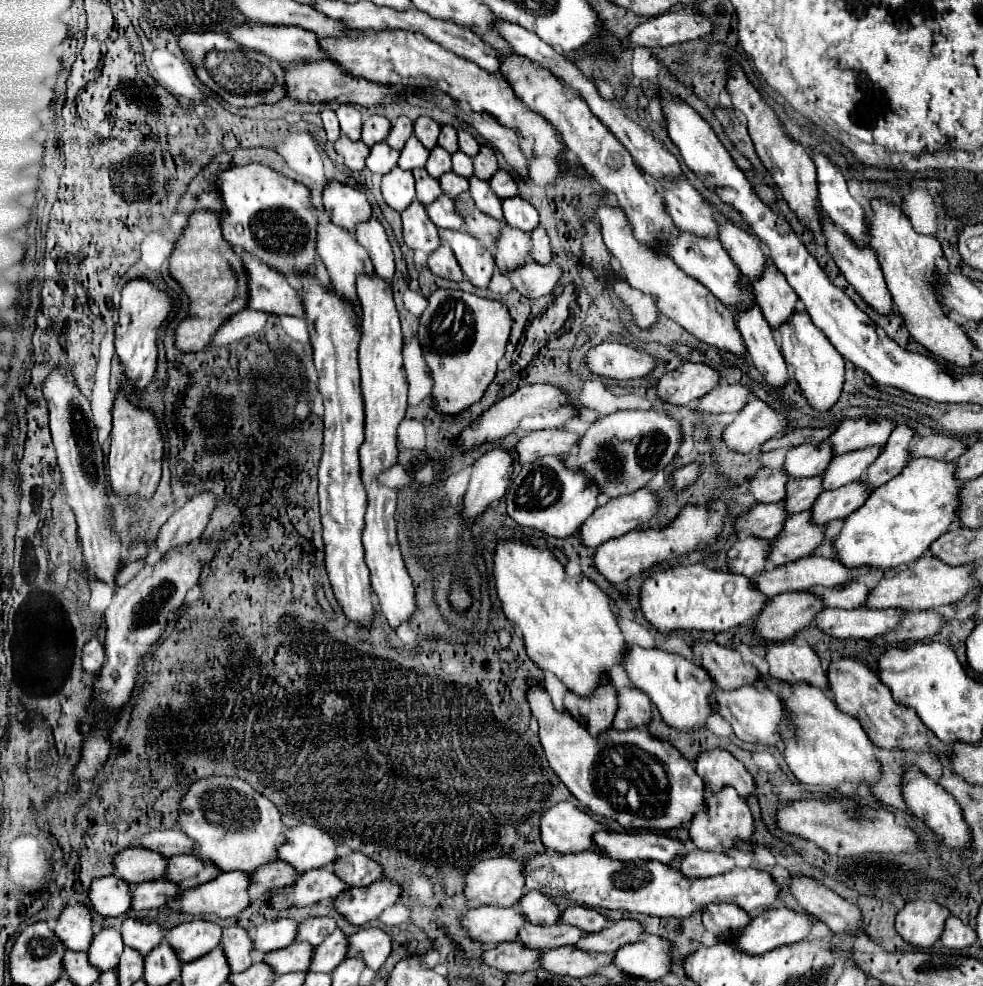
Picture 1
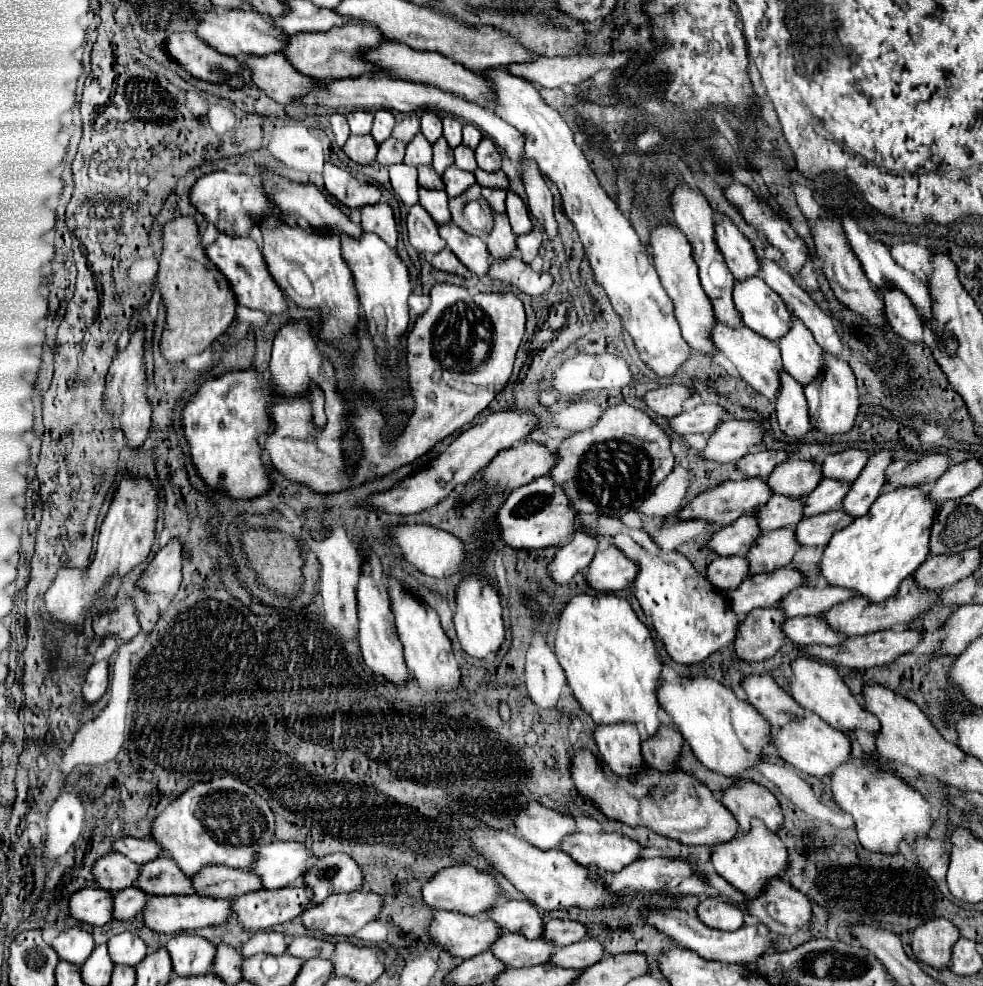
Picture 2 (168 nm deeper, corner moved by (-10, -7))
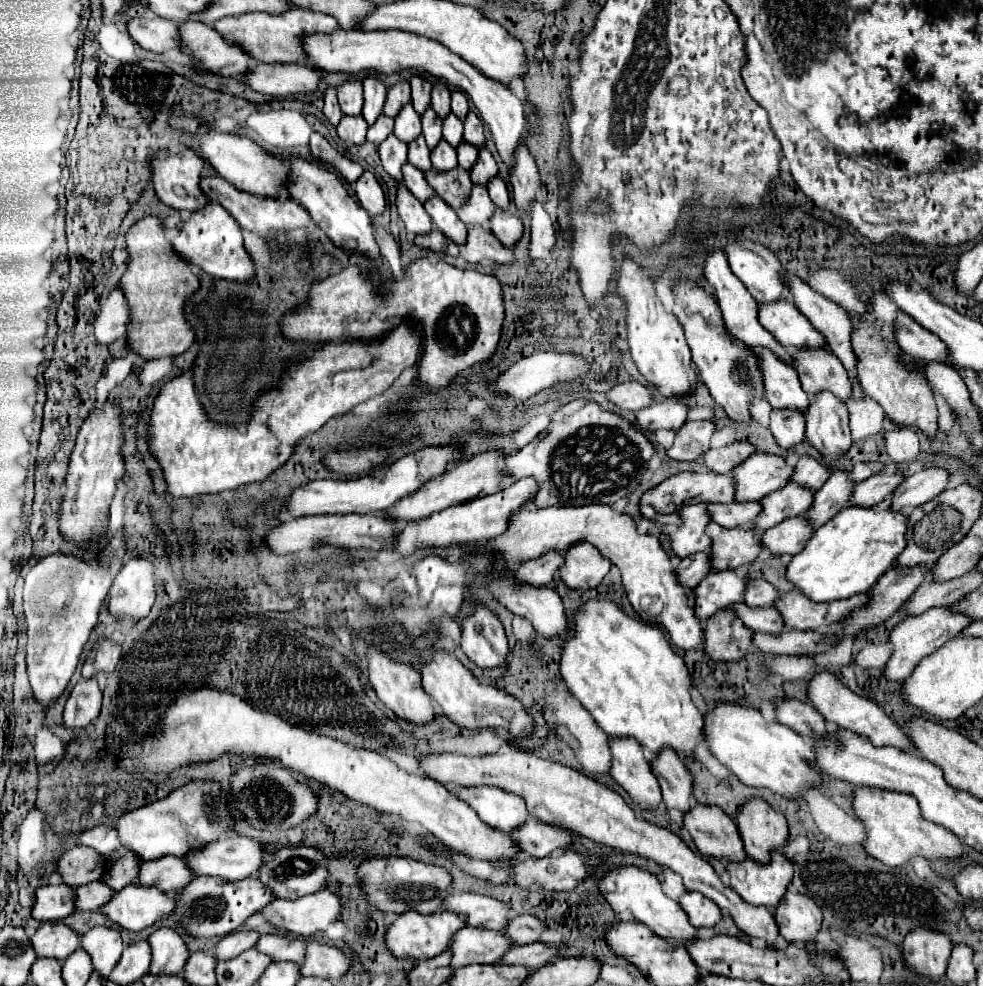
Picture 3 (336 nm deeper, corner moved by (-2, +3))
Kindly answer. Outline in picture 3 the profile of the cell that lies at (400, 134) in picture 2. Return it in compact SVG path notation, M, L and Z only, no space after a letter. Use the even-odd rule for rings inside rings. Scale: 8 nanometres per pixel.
M402 80L402 82L396 82L394 86L388 88L388 96L384 102L384 114L396 116L406 102L410 102L410 82Z

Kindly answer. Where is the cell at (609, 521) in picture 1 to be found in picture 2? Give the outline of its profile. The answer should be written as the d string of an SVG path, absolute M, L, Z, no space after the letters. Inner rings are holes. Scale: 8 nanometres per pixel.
M578 530L554 556L550 568L550 576L558 584L566 584L574 578L574 574L582 572L584 568L590 566L594 552L598 548L600 538L592 536L586 530Z

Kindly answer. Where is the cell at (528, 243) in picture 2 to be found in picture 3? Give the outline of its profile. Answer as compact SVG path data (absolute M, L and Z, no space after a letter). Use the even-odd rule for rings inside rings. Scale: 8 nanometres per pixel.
M496 208L488 226L494 232L494 236L508 248L512 248L522 236L522 220L510 210Z

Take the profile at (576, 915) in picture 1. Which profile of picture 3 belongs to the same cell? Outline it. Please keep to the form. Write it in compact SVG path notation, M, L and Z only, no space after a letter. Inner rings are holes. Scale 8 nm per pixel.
M524 914L524 916L514 916L512 920L508 920L506 928L502 928L502 934L508 936L512 944L522 946L522 944L536 942L544 930L546 926L536 916Z

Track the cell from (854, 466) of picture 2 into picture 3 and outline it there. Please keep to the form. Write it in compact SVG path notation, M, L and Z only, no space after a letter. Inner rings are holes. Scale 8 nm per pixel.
M802 456L796 462L794 472L788 482L798 484L810 492L816 492L818 488L822 488L822 484L828 480L828 476L830 476L830 472L826 470L826 466L822 466L818 460L814 460L810 456Z

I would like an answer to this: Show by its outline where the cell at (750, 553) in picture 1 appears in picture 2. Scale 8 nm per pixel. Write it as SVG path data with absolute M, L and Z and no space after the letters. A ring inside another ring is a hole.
M724 556L710 562L706 578L718 586L718 590L734 590L750 576L750 562L744 556Z

